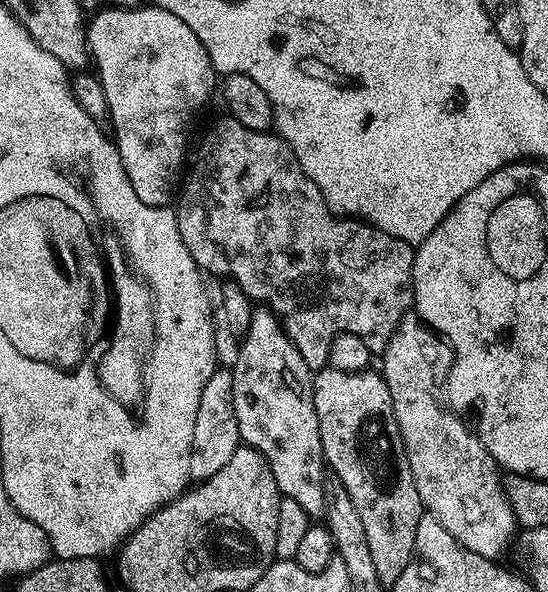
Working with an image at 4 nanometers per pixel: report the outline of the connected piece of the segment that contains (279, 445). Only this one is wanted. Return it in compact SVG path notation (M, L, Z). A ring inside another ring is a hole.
M267 308L253 309L249 334L244 337L239 346L241 346L240 352L235 364L232 364L231 372L234 376L235 419L238 420L240 441L245 445L254 448L264 459L267 460L267 463L270 464L271 472L274 473L275 483L278 484L280 493L283 497L295 500L295 503L306 511L311 519L321 519L327 513L327 489L325 486L326 477L324 478L324 474L326 475L326 463L324 461L324 449L321 444L320 425L318 424L318 416L314 409L312 386L312 379L314 377L313 373L302 358L301 353L298 352L296 347L294 347L292 341L285 336L285 332L281 328L280 322L277 321L275 314Z

